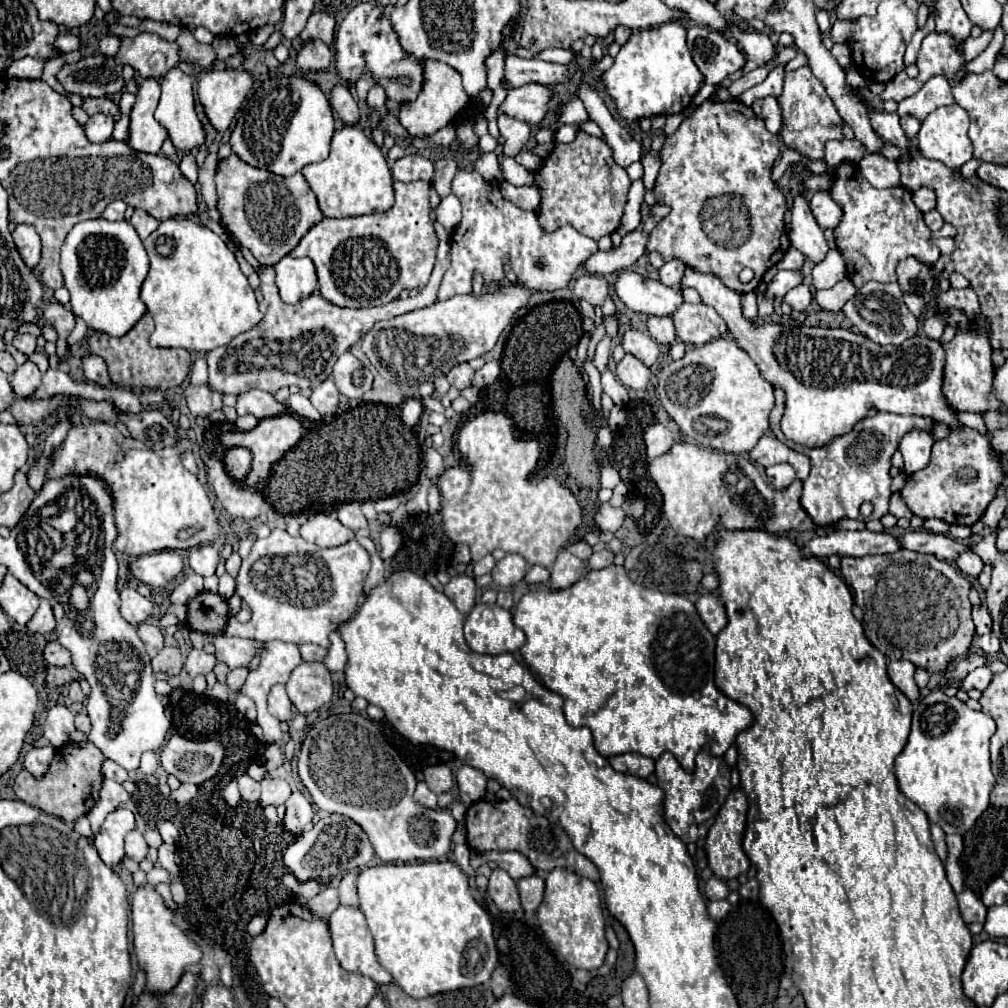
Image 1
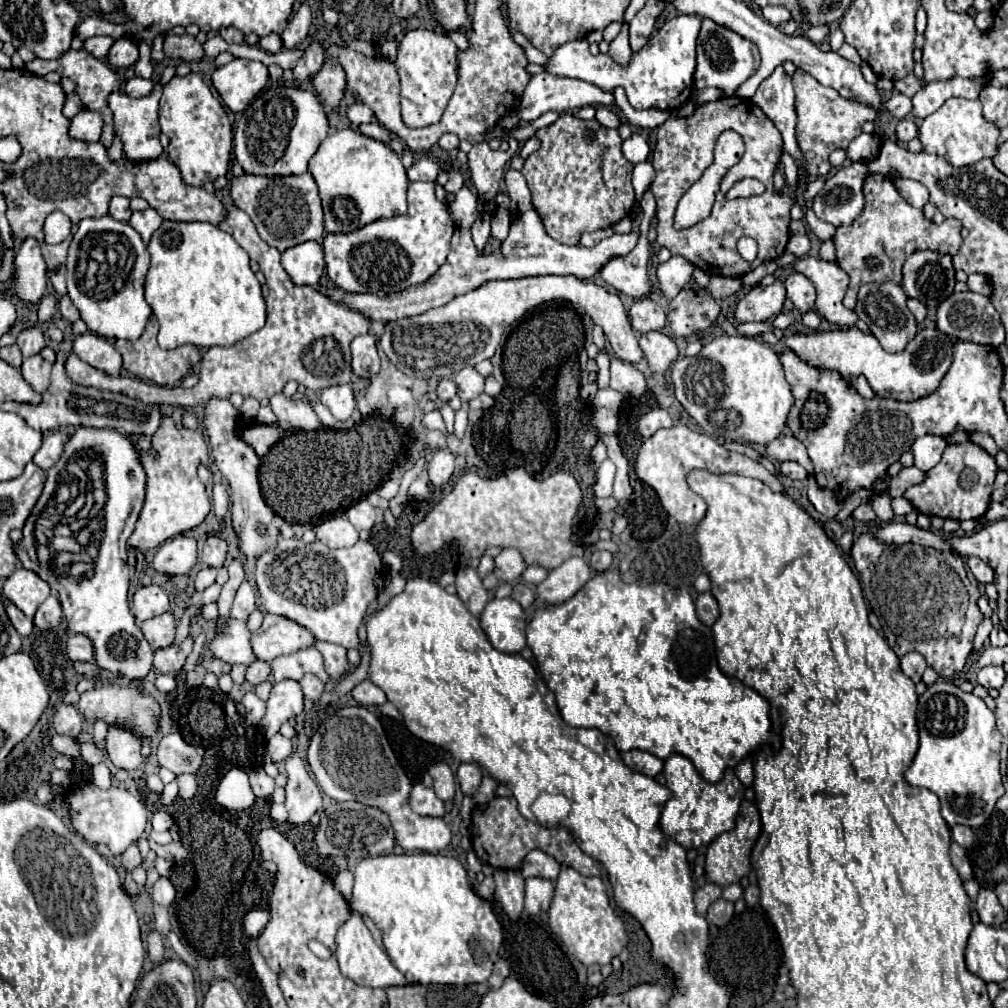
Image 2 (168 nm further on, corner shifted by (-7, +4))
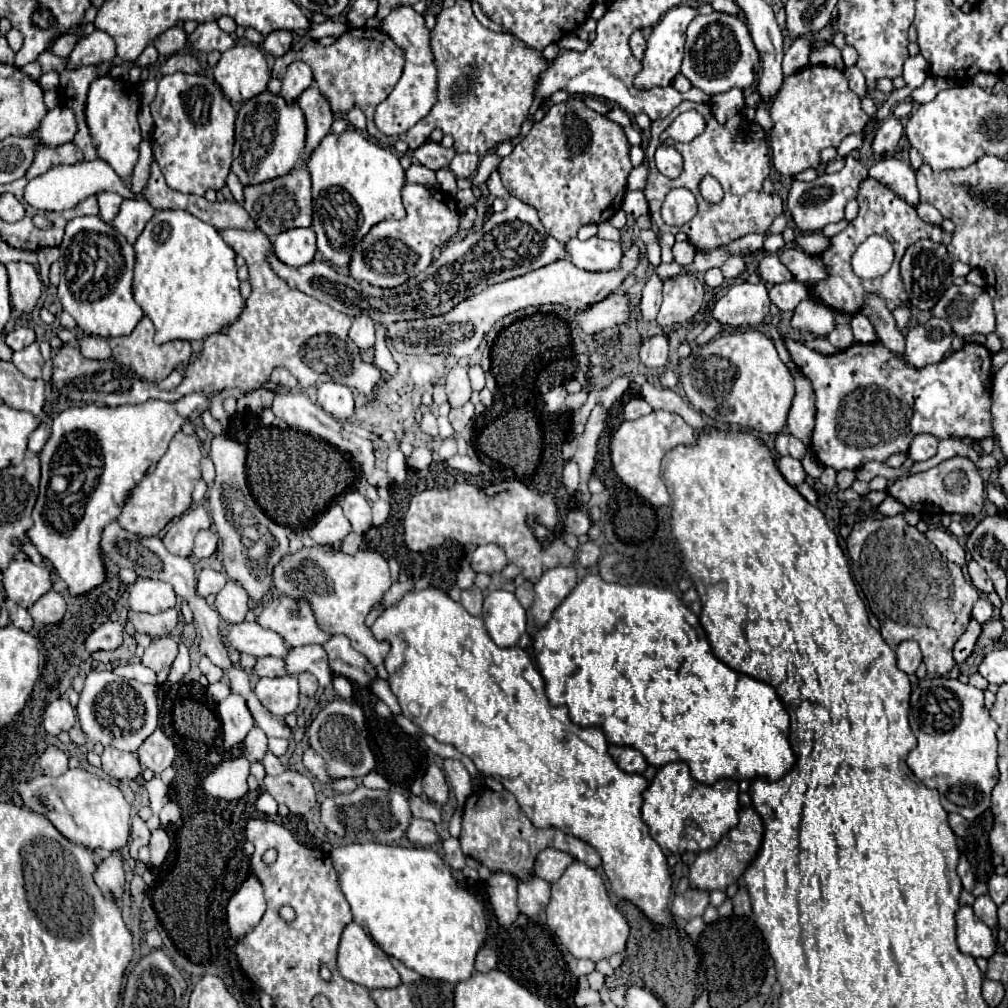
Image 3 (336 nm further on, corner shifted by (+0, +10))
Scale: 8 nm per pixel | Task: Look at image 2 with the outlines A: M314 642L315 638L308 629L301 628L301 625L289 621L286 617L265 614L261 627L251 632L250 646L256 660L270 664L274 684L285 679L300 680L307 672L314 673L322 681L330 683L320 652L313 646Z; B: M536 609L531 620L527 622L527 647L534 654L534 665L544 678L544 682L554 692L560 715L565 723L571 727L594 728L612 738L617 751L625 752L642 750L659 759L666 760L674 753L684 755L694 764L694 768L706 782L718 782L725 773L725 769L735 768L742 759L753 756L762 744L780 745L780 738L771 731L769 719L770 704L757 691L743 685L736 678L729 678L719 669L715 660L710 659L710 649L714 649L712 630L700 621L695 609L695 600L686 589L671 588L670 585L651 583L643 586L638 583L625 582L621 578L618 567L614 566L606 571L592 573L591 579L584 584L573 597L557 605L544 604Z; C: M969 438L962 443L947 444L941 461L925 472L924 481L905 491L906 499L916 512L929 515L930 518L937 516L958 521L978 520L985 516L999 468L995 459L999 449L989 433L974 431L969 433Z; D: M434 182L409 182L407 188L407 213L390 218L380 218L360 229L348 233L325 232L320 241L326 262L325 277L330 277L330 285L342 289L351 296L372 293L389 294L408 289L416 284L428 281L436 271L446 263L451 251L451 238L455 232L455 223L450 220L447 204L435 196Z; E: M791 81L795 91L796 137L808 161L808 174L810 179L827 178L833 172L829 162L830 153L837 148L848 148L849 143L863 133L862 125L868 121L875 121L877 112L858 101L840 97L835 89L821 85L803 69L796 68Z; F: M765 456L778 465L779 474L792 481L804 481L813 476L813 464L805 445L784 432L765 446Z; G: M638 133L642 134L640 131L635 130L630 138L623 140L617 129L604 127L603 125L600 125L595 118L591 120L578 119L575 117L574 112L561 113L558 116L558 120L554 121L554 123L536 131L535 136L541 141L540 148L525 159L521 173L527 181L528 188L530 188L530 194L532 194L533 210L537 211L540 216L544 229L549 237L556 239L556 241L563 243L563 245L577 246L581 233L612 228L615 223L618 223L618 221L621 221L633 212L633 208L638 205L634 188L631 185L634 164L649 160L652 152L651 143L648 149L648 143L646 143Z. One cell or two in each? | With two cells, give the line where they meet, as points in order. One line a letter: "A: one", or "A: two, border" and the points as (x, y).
A: two, border (312, 646), (280, 654), (270, 663)
B: one
C: two, border (970, 439), (982, 447), (994, 456)
D: one
E: one
F: two, border (777, 464), (784, 460), (794, 460), (809, 475)
G: two, border (623, 140), (620, 143), (621, 153), (633, 164)

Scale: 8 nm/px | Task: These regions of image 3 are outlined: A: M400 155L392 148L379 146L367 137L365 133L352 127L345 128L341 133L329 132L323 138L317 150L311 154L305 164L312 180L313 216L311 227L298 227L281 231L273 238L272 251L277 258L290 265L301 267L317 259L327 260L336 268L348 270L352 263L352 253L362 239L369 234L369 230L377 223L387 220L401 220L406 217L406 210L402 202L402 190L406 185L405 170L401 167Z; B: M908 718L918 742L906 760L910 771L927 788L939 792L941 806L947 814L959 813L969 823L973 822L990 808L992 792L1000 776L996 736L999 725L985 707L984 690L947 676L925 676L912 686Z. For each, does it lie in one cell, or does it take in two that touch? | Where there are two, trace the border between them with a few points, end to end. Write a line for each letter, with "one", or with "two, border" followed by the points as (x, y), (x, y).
A: two, border (311, 226), (315, 234), (315, 246), (318, 254)
B: one

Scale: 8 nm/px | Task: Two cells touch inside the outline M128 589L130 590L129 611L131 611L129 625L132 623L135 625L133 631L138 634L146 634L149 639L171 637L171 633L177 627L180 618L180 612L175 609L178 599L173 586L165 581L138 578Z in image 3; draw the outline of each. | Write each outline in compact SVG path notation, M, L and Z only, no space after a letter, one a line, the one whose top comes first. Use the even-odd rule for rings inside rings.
M138 578L128 589L131 612L162 613L178 603L173 586L165 581Z
M175 608L166 609L162 613L129 613L129 625L135 625L135 633L146 634L147 638L171 637L172 631L179 623L180 612Z

